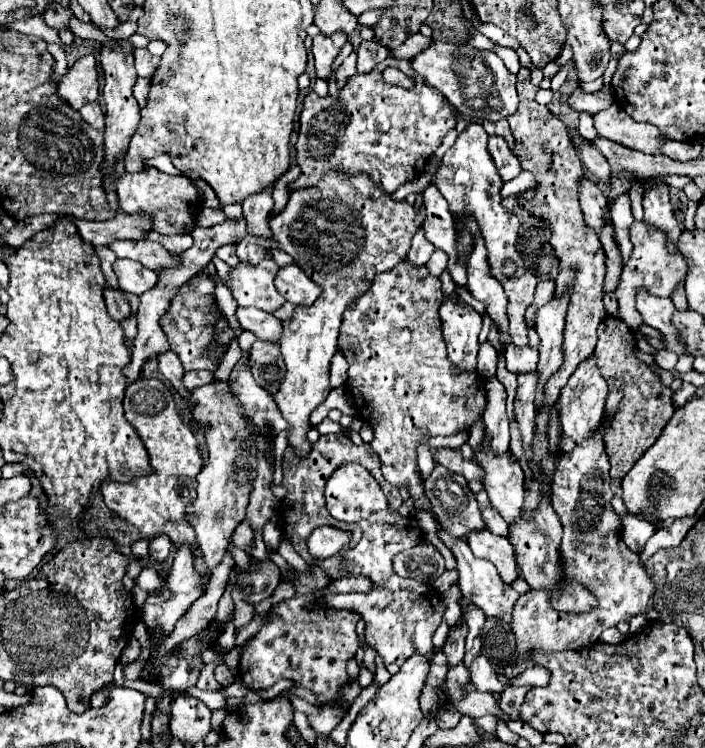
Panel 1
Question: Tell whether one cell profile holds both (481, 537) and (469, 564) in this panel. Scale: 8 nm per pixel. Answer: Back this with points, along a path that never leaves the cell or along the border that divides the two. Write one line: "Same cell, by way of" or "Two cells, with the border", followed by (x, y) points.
Two cells, with the border (466, 542), (469, 544), (474, 556), (494, 564), (502, 580), (506, 584), (511, 585)

